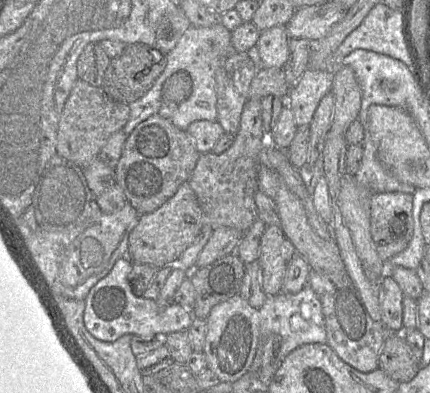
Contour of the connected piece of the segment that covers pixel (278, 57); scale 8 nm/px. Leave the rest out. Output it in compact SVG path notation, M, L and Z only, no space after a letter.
M275 26L263 32L257 42L263 68L283 68L289 58L290 38L286 26Z

